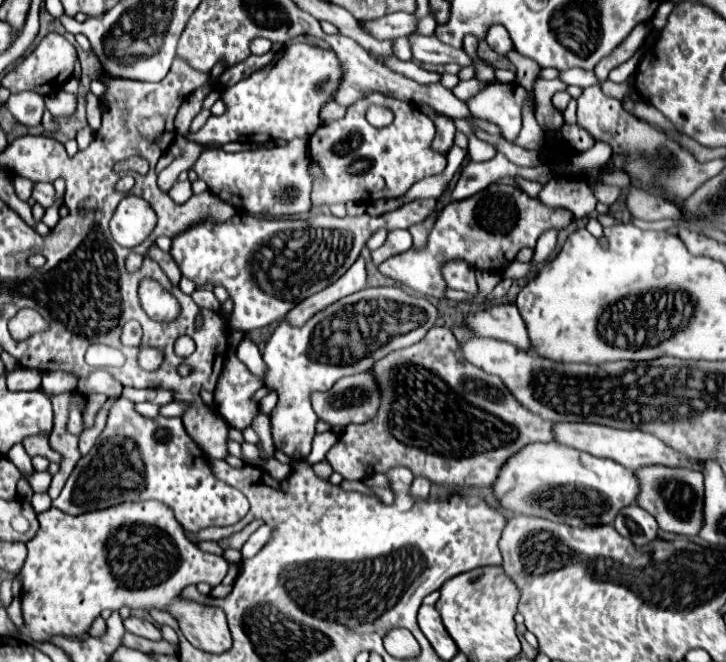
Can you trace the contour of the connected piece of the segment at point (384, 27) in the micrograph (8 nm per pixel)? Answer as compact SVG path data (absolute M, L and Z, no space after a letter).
M390 13L388 17L380 19L380 21L370 21L370 23L362 23L372 35L380 37L380 39L396 39L402 35L412 35L418 29L418 17L410 15L410 13Z

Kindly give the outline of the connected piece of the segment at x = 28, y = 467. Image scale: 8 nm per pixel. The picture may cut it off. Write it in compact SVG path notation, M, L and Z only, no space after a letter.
M21 442L10 449L7 457L18 467L22 475L29 475L34 472L31 458L27 455Z

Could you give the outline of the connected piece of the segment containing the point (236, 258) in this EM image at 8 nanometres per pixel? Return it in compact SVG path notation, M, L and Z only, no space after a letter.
M414 199L406 203L404 207L378 217L364 213L360 217L344 217L344 219L334 215L316 215L308 219L260 219L254 215L238 213L232 219L222 223L216 223L216 221L194 223L192 227L188 227L186 231L178 233L172 239L170 255L178 263L182 275L196 281L196 285L204 285L208 281L214 285L218 283L224 285L230 297L234 299L234 313L230 317L230 327L236 331L248 333L252 329L266 327L274 321L282 321L286 313L292 309L292 305L304 301L306 297L326 289L336 279L340 279L356 261L368 237L376 229L380 227L386 227L388 231L408 229L410 225L424 221L434 207L436 207L436 199Z

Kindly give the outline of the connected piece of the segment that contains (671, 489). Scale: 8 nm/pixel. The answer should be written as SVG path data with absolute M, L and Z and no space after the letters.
M648 467L638 469L640 501L638 505L648 511L660 525L662 531L678 535L698 535L704 527L704 477L702 473L688 469L664 469Z

